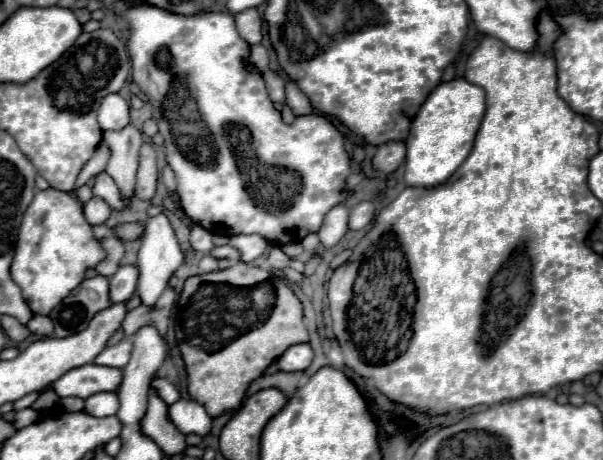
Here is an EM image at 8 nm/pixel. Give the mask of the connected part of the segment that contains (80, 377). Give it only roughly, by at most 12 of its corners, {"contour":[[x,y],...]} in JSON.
{"contour":[[85,364],[51,384],[59,398],[115,392],[121,370]]}

